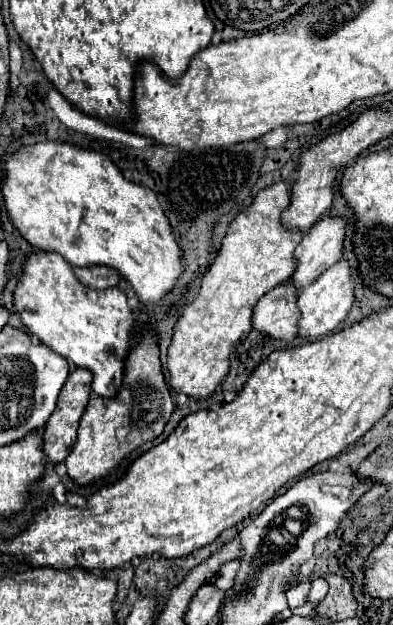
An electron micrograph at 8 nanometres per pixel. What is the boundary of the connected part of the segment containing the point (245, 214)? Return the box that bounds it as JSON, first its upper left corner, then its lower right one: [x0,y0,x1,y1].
[167,182,303,398]

